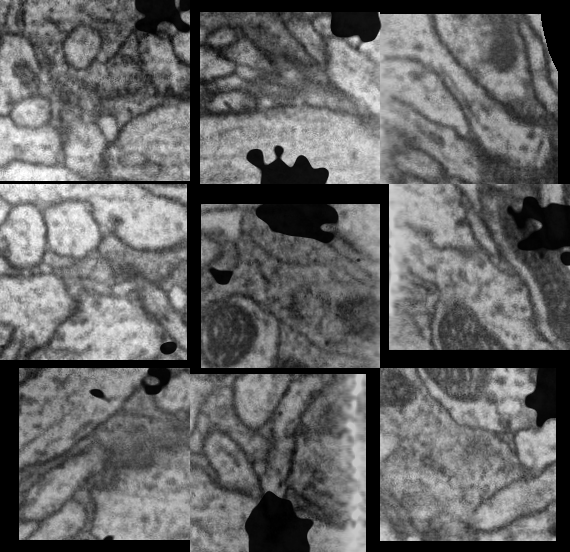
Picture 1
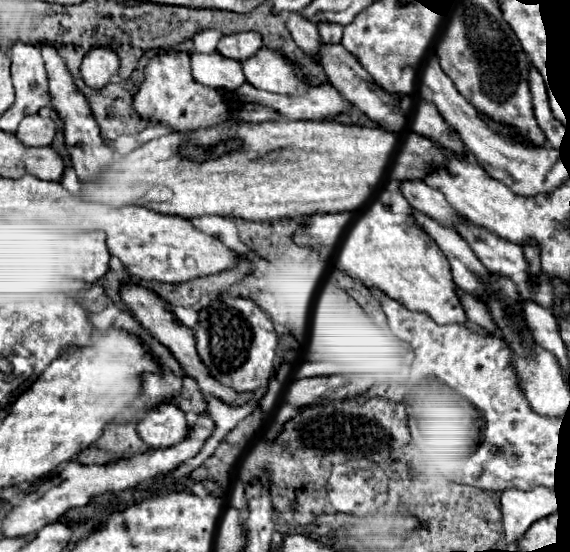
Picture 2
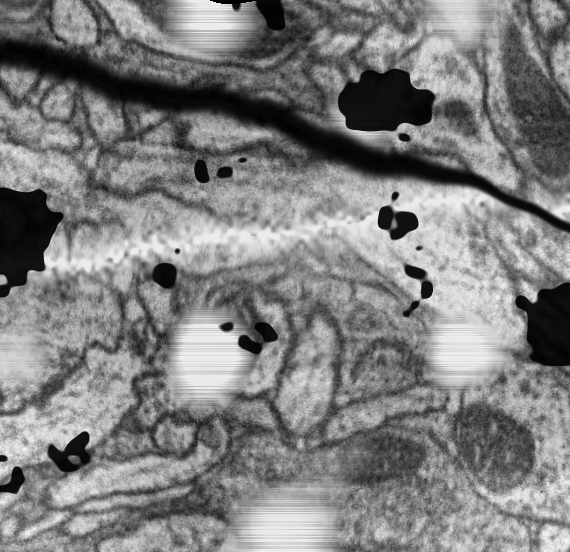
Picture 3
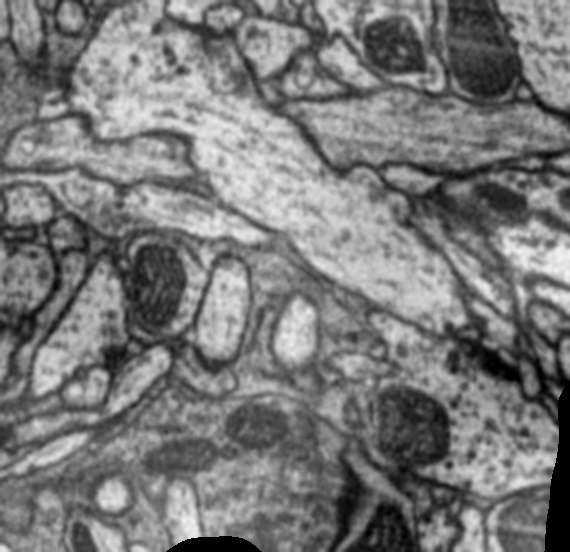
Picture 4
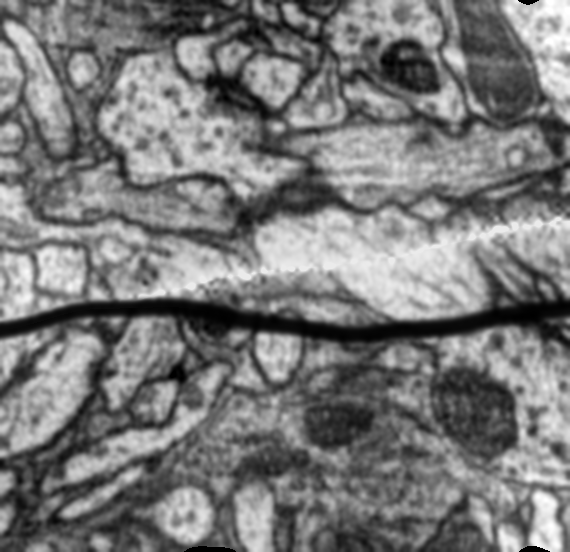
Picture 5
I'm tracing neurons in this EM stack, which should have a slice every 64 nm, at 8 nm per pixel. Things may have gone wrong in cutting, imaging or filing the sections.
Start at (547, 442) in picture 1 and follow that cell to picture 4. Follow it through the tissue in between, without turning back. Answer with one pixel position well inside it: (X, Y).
(468, 551)

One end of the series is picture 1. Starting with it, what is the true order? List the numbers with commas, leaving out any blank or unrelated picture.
1, 2, 3, 5, 4

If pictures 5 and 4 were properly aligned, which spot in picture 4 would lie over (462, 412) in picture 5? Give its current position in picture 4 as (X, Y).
(394, 422)

